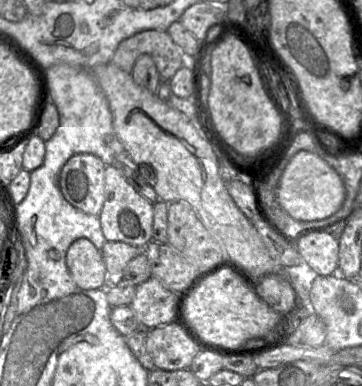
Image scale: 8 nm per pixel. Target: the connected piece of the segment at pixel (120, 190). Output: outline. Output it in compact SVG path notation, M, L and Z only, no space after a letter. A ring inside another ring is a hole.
M105 167L104 179L105 200L98 218L105 239L145 248L152 241L154 204L140 195L115 167Z

